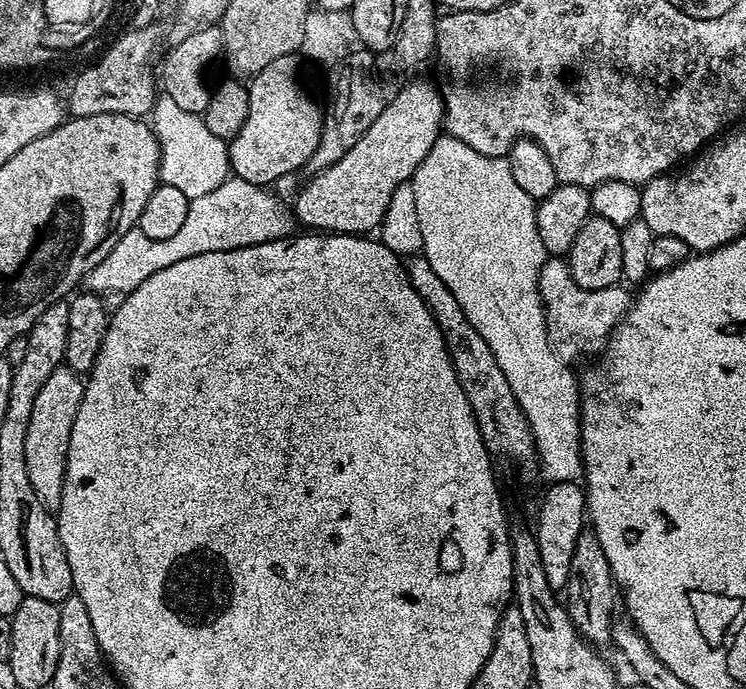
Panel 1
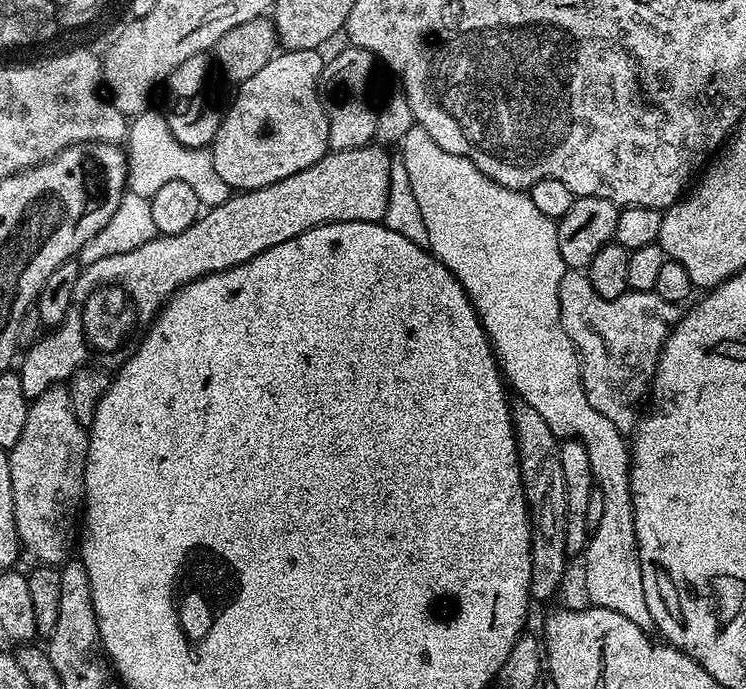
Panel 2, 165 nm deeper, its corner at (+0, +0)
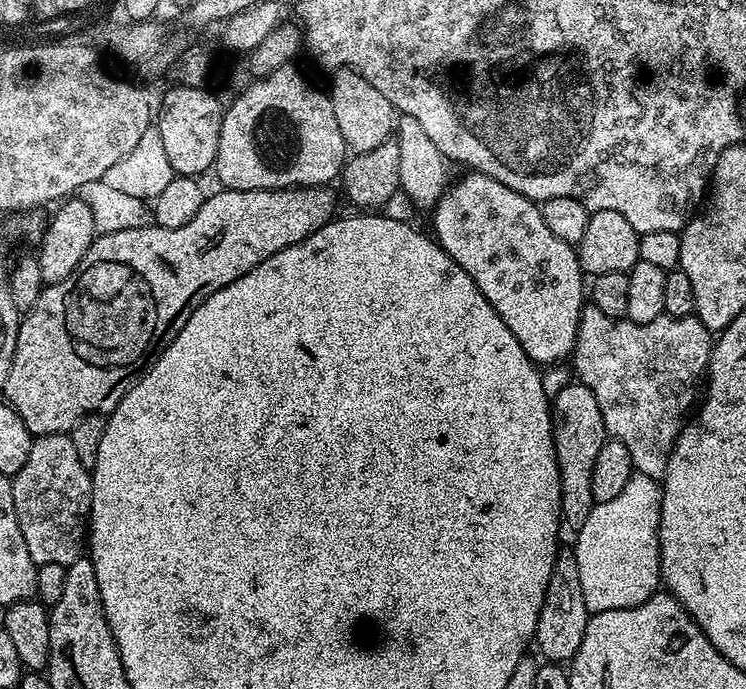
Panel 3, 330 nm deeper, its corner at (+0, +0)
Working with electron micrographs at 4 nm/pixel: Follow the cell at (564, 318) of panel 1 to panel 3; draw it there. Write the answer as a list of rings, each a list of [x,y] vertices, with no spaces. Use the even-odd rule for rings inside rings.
[[[595,306],[585,307],[584,313],[580,315],[576,350],[570,357],[575,379],[594,394],[598,410],[602,410],[605,433],[611,439],[622,442],[626,450],[630,450],[635,471],[663,481],[672,448],[676,445],[681,428],[686,424],[684,415],[691,408],[693,411],[697,403],[696,391],[699,388],[701,391],[702,377],[708,370],[713,343],[713,333],[694,314],[679,318],[665,314],[654,318],[654,322],[645,324],[635,324],[627,318],[607,316]]]

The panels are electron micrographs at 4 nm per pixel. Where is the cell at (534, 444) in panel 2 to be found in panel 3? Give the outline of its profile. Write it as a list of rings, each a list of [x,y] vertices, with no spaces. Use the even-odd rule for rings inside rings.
[[[561,547],[556,554],[554,570],[550,570],[550,582],[546,582],[546,594],[542,598],[542,610],[538,614],[534,637],[535,647],[540,647],[543,659],[548,662],[571,661],[582,644],[582,634],[586,634],[589,615],[586,598],[582,598],[576,553],[571,547]]]

